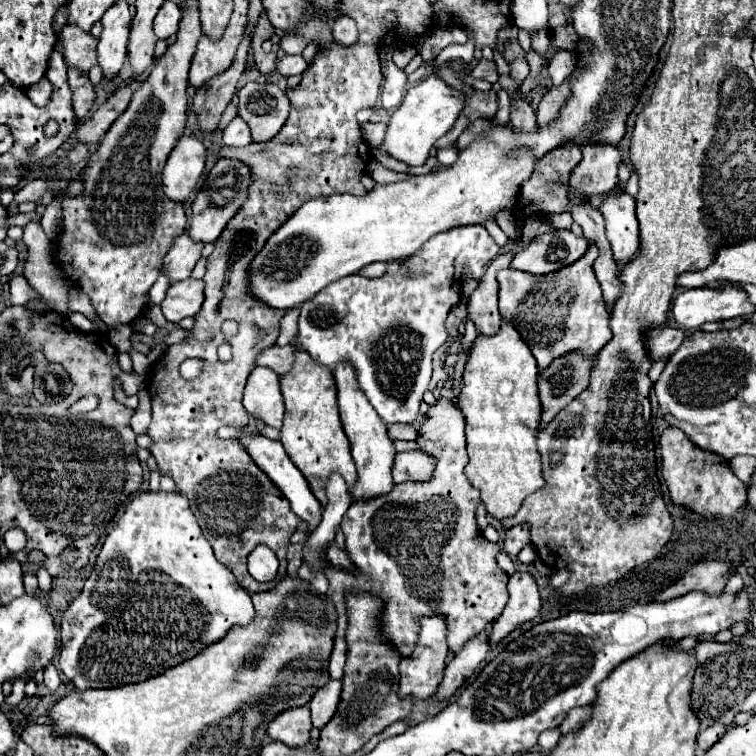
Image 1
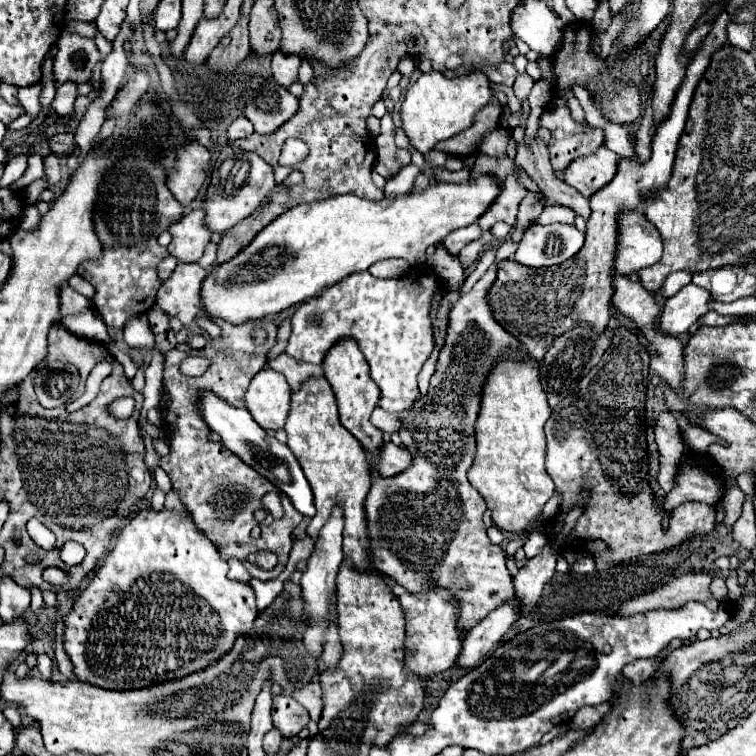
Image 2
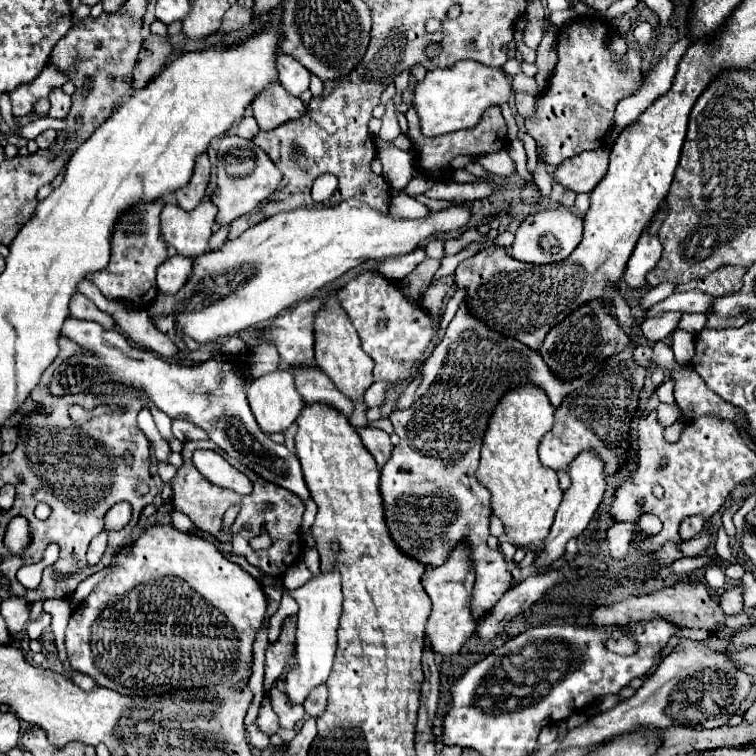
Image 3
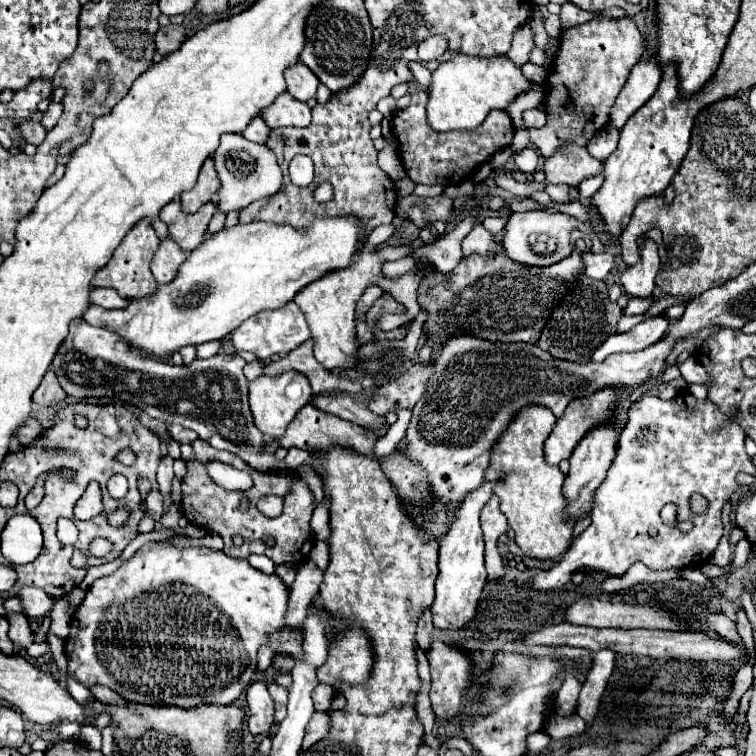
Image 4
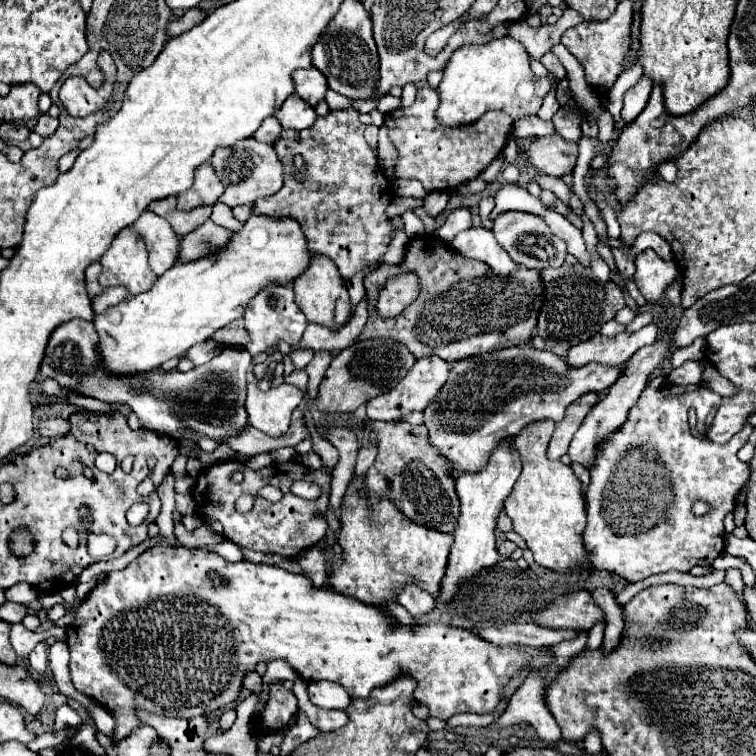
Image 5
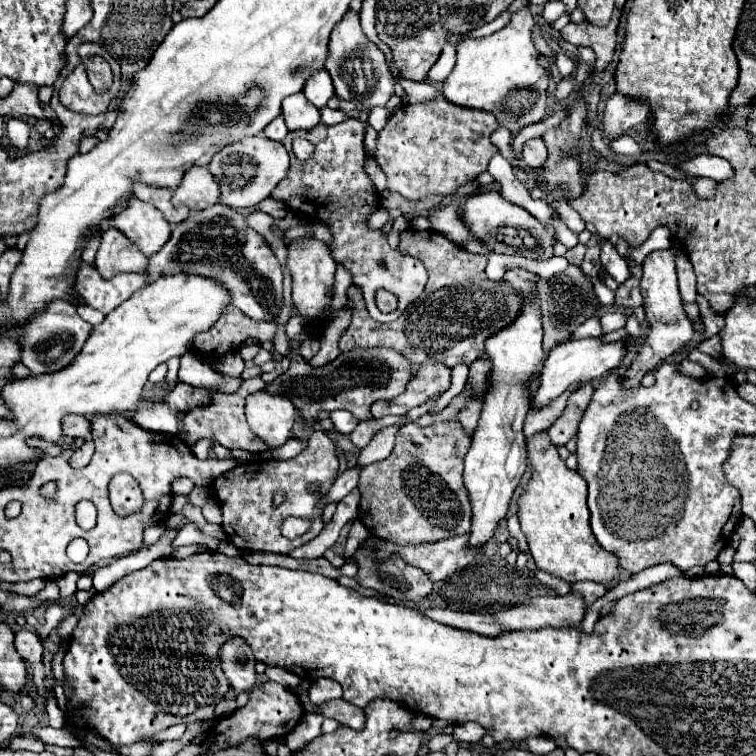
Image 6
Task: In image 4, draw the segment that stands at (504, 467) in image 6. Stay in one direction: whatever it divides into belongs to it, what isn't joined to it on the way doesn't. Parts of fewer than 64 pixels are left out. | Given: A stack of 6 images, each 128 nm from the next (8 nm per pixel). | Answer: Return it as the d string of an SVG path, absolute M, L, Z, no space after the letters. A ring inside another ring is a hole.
M484 482L476 492L464 500L456 518L450 524L448 534L442 538L438 550L438 576L436 576L436 598L432 604L432 624L442 630L460 630L464 628L474 616L478 598L482 594L486 582L486 568L484 568L484 542L482 542L482 528L480 528L480 510L492 496L496 484Z

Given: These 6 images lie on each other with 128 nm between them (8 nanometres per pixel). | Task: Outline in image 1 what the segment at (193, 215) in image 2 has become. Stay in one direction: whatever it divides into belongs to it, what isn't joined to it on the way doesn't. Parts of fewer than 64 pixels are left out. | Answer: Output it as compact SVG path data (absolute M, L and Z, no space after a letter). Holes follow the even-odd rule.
M184 232L174 240L174 246L164 256L160 272L168 276L170 284L182 282L190 276L194 264L200 260L200 252L202 244L192 244L192 240L188 240L188 232Z

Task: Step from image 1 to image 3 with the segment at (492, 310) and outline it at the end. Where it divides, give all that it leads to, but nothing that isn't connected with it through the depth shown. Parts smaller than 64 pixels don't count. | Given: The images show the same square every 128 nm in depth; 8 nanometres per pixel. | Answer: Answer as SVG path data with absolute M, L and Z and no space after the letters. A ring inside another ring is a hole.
M466 302L460 304L444 338L424 360L422 368L424 380L414 394L412 406L408 410L392 410L388 416L394 432L400 436L400 444L380 468L384 518L400 552L410 554L410 558L426 568L442 566L460 542L470 546L472 568L476 572L470 612L480 620L514 584L504 556L486 544L490 536L488 518L492 514L490 492L474 476L488 418L500 396L514 384L534 382L542 386L552 406L558 408L566 394L584 386L586 378L574 382L556 380L536 350L508 336L500 338L498 332L470 314Z

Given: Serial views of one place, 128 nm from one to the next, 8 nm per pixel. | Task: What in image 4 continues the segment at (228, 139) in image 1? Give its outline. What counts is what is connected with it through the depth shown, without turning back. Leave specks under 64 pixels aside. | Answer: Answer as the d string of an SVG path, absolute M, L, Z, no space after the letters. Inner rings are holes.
M256 116L250 124L248 124L248 128L242 132L242 136L246 138L246 140L250 140L250 142L258 142L258 144L264 144L264 140L268 138L268 126L264 124L264 120L260 118L260 116Z

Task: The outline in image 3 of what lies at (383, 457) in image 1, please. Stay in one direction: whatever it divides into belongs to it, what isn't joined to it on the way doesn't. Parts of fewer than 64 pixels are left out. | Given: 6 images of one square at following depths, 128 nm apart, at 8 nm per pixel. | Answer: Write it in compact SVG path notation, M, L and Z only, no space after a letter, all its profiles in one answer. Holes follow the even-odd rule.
M334 290L326 292L324 296L330 296L330 304L326 308L322 308L318 314L316 314L316 322L314 322L314 328L316 328L316 364L318 368L330 376L330 380L336 384L336 388L348 398L354 402L354 412L350 414L348 422L354 426L354 428L364 428L368 424L366 420L366 402L364 402L364 392L372 386L372 358L362 350L360 346L360 338L356 334L356 328L352 326L352 322L348 322L348 316L344 316L344 310L338 306L336 298L334 298Z

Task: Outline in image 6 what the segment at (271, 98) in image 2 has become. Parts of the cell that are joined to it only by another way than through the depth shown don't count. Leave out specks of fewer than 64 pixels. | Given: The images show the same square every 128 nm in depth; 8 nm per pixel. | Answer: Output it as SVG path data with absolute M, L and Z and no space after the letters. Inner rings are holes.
M302 92L284 98L282 116L284 116L284 122L290 130L300 130L300 128L308 130L320 122L318 108L314 104L310 104Z

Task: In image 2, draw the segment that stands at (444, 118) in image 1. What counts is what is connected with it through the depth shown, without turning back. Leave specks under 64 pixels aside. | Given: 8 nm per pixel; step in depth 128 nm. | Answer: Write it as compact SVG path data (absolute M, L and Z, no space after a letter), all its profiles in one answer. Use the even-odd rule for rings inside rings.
M440 72L422 74L408 88L404 96L404 102L400 108L402 130L408 136L412 148L416 148L420 154L428 154L430 150L434 150L438 142L448 140L450 136L468 128L468 124L472 124L472 116L490 98L492 98L492 86L488 76L484 76L482 72L474 72L458 78L446 78Z

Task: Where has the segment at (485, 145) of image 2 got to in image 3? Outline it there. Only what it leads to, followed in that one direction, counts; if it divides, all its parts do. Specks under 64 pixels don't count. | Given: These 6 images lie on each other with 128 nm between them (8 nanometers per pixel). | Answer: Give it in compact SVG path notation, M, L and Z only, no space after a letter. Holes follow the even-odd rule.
M504 148L494 154L478 158L478 162L484 166L484 170L488 170L490 174L496 174L496 176L512 176L516 172L516 164Z

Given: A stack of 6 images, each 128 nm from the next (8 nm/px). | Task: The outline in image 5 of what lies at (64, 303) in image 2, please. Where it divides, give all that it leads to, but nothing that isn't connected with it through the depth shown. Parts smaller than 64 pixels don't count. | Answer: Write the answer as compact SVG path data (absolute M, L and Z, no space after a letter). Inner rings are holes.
M250 216L240 232L232 232L232 238L224 244L224 248L200 260L172 266L164 276L156 280L152 290L140 296L132 296L96 314L94 326L100 336L102 366L116 374L132 374L132 372L154 370L156 366L162 366L166 360L174 356L182 358L186 350L190 350L194 344L210 340L216 330L242 318L248 302L268 284L280 284L280 286L292 284L308 268L310 260L312 260L312 252L308 250L304 234L300 226L294 224L294 220Z

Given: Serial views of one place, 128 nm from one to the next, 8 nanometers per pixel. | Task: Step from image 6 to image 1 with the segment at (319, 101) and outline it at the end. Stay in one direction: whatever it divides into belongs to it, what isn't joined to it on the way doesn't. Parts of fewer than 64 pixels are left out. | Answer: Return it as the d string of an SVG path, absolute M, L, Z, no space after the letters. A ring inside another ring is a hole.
M284 56L278 60L278 72L282 76L292 76L292 74L302 74L308 68L308 62L302 56Z

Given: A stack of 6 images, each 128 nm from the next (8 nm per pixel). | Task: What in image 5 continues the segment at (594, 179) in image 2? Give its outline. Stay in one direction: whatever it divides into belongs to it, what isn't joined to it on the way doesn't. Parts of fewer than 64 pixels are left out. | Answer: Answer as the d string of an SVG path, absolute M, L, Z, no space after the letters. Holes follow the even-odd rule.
M558 132L544 138L532 138L532 144L528 148L530 164L552 178L570 174L576 166L576 158L578 144L564 140Z

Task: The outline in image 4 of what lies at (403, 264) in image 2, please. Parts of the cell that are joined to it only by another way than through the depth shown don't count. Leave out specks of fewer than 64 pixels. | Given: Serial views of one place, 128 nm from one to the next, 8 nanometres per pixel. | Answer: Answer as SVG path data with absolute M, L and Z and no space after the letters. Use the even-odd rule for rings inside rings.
M469 216L466 220L462 220L454 230L450 230L446 236L442 236L436 244L424 244L422 248L418 248L412 258L416 260L416 264L432 264L436 266L436 270L440 274L450 274L458 262L464 258L462 254L462 238L474 228L477 220L473 216Z

